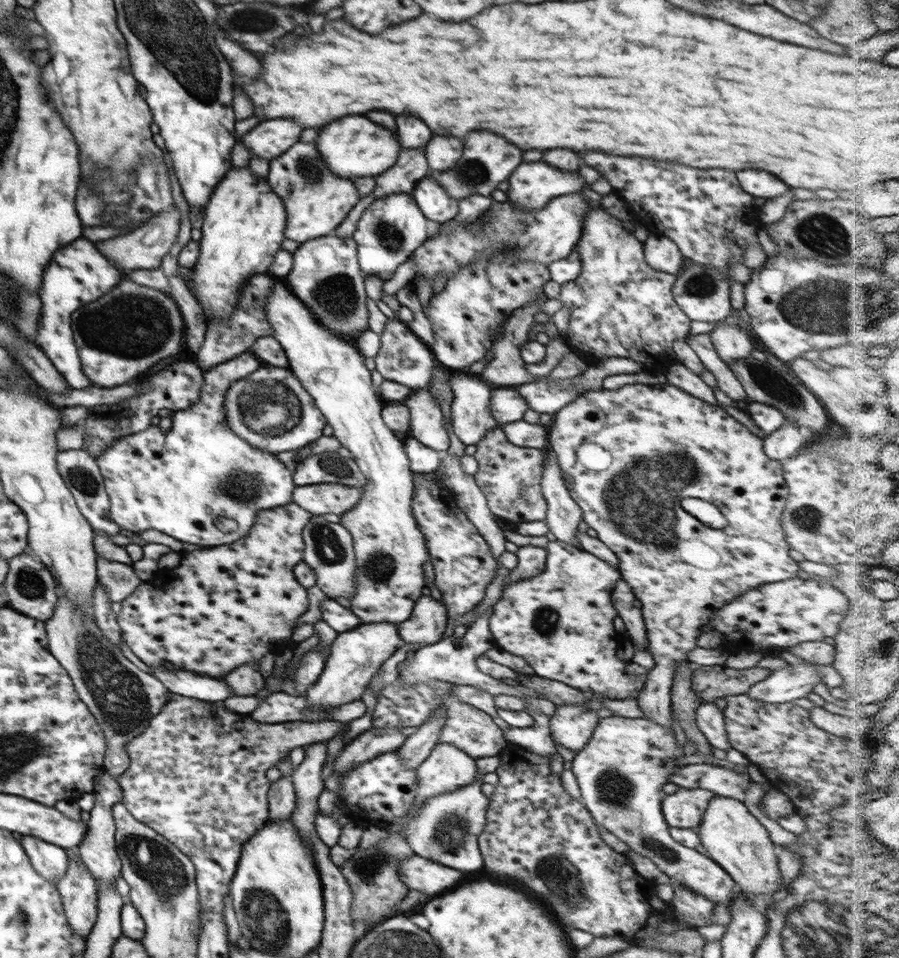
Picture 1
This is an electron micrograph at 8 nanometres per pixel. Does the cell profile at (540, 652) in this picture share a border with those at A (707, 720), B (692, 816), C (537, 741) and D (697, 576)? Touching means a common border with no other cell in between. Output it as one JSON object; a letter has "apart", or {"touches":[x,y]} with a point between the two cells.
{"A":"apart","B":"apart","C":"apart","D":{"touches":[642,688]}}

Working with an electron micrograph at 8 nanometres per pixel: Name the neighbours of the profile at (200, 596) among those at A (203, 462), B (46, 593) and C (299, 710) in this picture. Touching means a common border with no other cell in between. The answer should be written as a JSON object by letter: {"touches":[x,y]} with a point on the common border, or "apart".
{"A":{"touches":[250,527]},"B":"apart","C":"apart"}

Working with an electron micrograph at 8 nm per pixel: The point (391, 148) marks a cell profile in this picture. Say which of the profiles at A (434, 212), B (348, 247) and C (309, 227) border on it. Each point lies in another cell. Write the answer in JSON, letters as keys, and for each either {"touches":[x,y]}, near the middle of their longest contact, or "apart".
{"A":"apart","B":"apart","C":{"touches":[327,166]}}

